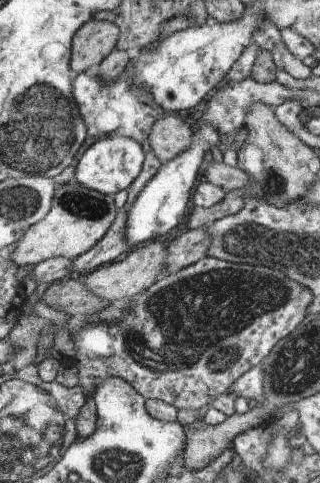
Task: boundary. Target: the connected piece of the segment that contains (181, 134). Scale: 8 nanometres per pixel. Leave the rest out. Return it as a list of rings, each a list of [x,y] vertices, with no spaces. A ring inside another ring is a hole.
[[[171,116],[156,120],[149,135],[149,143],[153,154],[162,162],[172,161],[189,149],[193,141],[191,128],[177,116]]]

